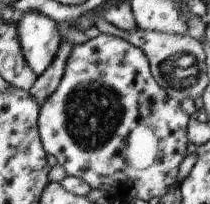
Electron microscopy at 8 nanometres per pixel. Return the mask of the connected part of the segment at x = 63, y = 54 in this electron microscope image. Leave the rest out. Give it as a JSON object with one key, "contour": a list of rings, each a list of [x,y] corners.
{"contour":[[[61,43],[56,57],[53,59],[51,66],[45,72],[37,77],[34,85],[28,91],[32,94],[35,102],[41,107],[43,103],[54,93],[59,86],[64,68],[71,52],[73,44]]]}

